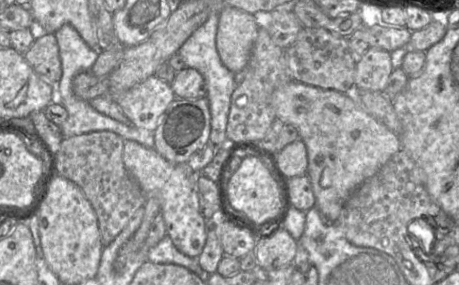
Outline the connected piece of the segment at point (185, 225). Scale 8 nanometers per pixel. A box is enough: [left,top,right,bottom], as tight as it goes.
[123,140,209,258]

